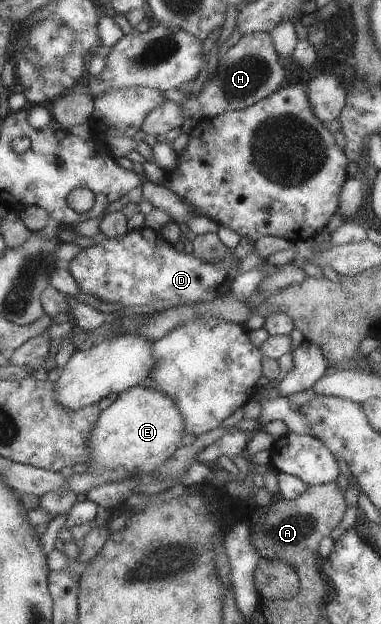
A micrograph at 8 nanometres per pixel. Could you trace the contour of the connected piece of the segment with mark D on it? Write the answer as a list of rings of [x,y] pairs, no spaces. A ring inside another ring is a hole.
[[[153,229],[128,230],[121,236],[106,236],[99,245],[91,245],[81,249],[76,257],[68,264],[66,269],[76,282],[81,292],[95,297],[100,303],[117,303],[124,307],[143,307],[160,301],[172,301],[174,305],[189,304],[202,300],[211,300],[218,296],[229,294],[231,285],[239,276],[240,261],[235,259],[234,249],[222,248],[224,255],[219,260],[202,260],[193,254],[177,251],[173,244],[167,242],[159,233]]]

